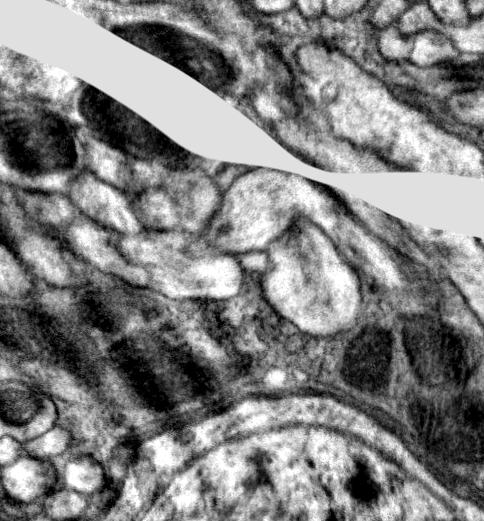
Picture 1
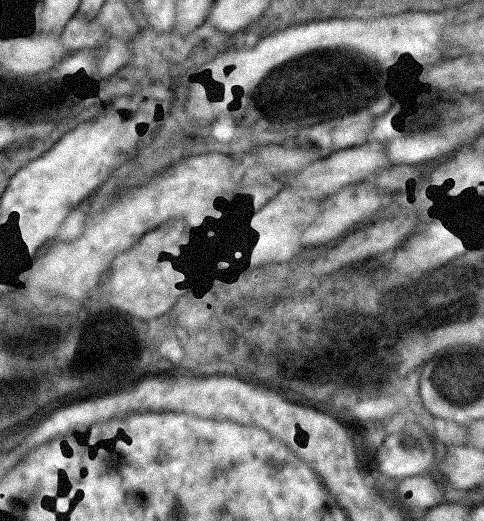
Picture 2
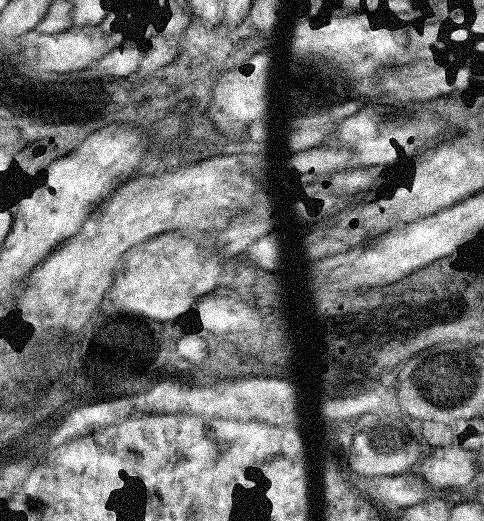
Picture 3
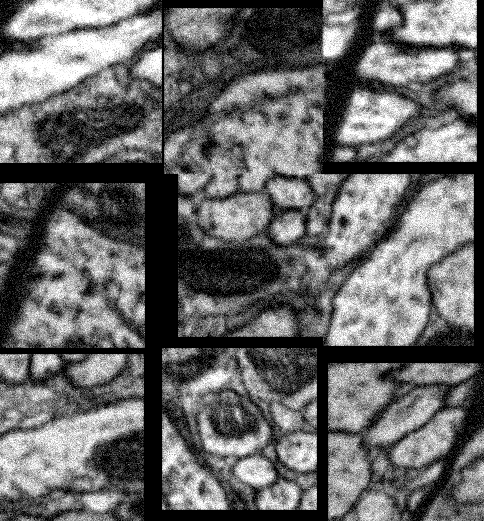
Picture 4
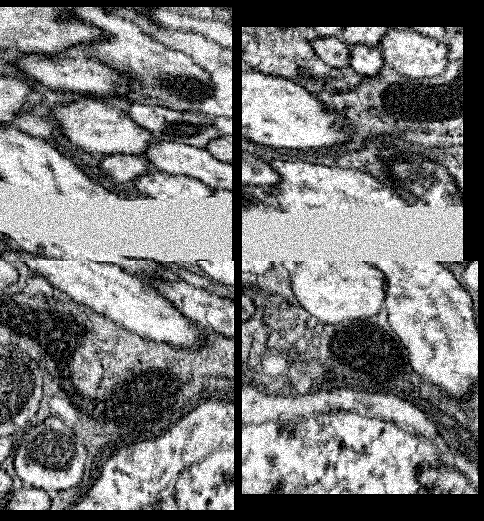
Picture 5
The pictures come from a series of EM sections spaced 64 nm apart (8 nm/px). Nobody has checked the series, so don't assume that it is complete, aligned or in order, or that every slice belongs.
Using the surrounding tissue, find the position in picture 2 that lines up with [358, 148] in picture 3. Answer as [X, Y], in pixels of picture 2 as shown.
[386, 148]

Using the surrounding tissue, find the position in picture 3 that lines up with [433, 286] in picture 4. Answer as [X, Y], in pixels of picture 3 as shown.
[109, 276]

